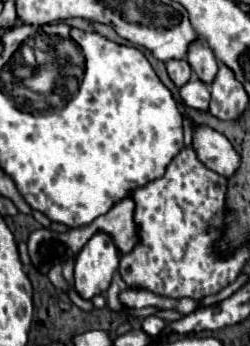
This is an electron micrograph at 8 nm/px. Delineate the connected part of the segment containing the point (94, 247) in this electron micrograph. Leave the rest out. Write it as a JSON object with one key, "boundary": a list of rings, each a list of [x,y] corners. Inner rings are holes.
{"boundary":[[[94,234],[76,258],[74,290],[92,300],[108,290],[112,276],[118,268],[118,250],[108,234]]]}

